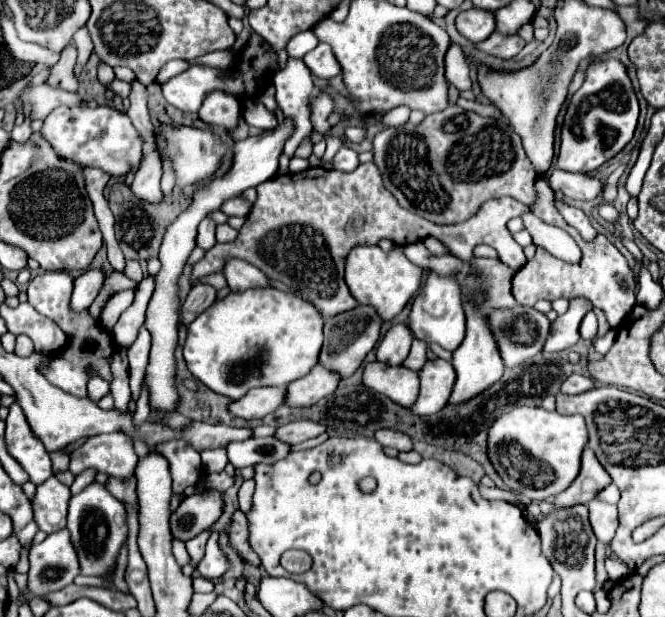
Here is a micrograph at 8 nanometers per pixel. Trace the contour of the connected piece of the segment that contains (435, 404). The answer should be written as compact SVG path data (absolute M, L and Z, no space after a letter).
M428 360L426 366L418 372L420 376L420 396L410 408L418 416L430 416L440 412L452 394L456 372L446 360Z

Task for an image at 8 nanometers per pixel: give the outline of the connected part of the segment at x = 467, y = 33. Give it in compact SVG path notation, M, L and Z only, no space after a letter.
M470 8L458 14L456 28L470 42L482 42L494 32L494 14L482 8Z

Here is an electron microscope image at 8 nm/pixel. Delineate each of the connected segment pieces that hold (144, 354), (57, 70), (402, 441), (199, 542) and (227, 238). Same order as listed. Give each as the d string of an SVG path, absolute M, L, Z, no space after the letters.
M142 326L138 340L128 348L128 360L130 360L130 388L132 388L132 400L138 402L140 396L140 384L144 378L144 370L148 364L148 354L150 354L150 334Z
M70 44L62 50L62 58L56 66L52 66L52 76L48 78L48 84L64 88L64 90L76 90L78 88L78 80L74 78L74 64L76 64L76 46Z
M378 430L374 438L376 438L382 446L396 448L398 452L408 452L408 450L412 450L412 440L410 440L410 436L406 436L406 434L402 434L402 432L396 432L396 430Z
M204 530L200 532L198 536L194 536L192 540L186 542L186 548L188 548L188 554L194 562L200 562L202 556L204 556L204 546L206 546L206 540L210 538L210 530Z
M218 224L216 226L216 240L218 242L232 242L236 238L236 230L230 224Z

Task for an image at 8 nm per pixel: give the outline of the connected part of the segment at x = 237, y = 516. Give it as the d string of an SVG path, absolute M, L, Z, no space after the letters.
M236 510L234 516L232 516L232 524L230 524L230 544L236 548L237 554L245 561L254 566L260 566L260 558L250 548L250 542L248 542L248 524L246 524L246 514Z

